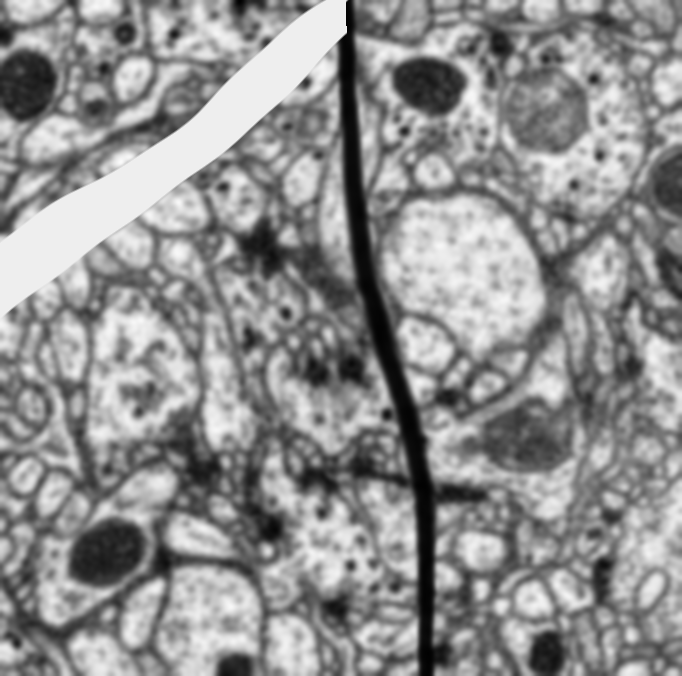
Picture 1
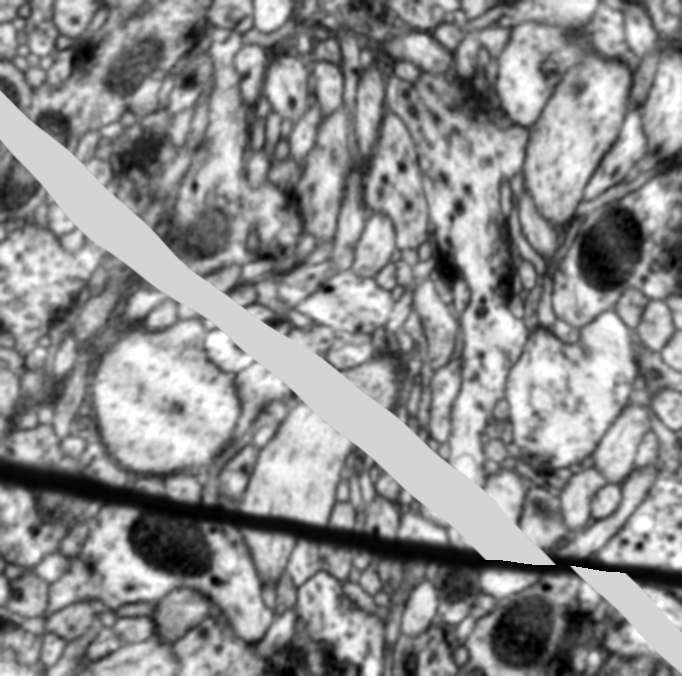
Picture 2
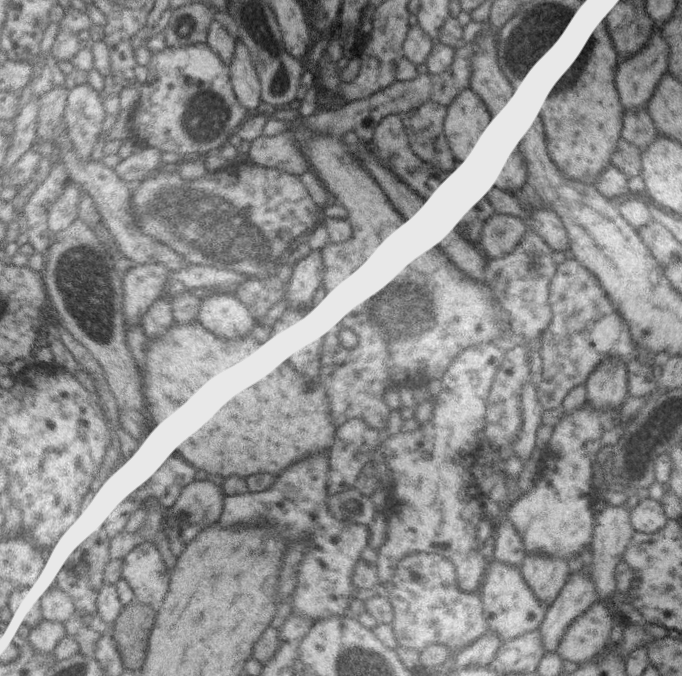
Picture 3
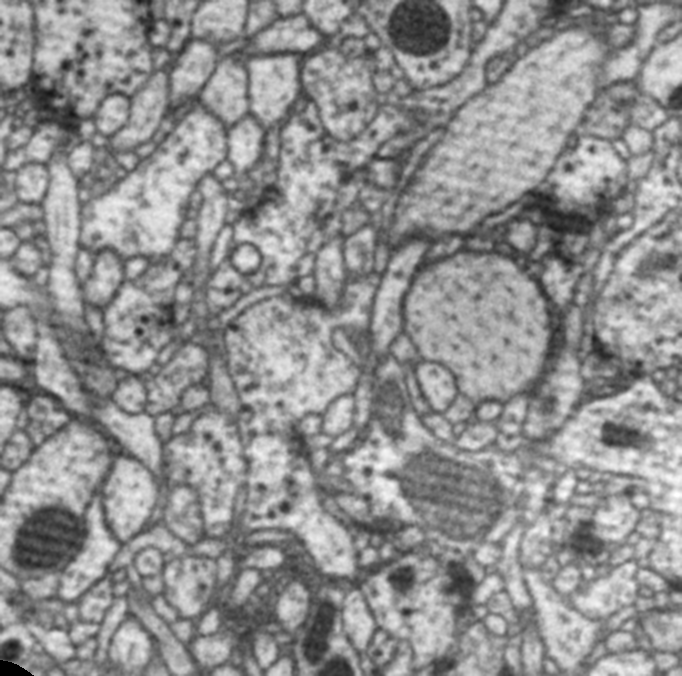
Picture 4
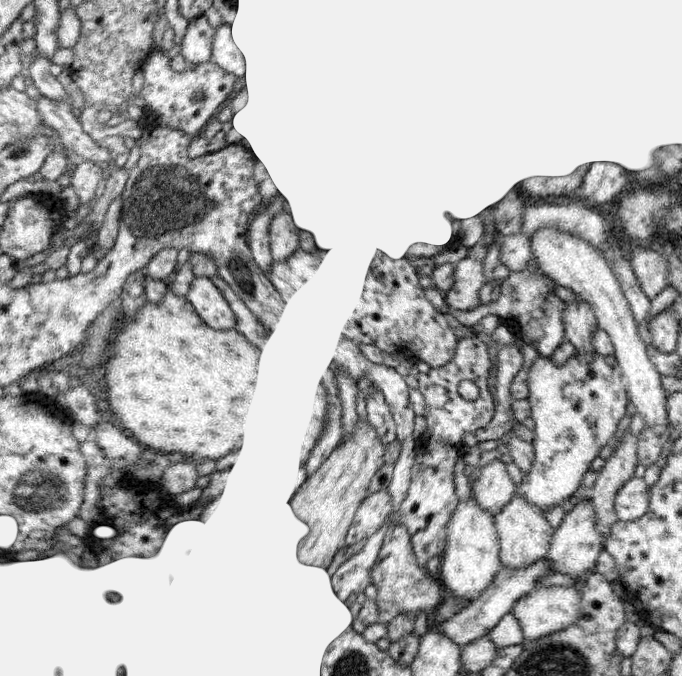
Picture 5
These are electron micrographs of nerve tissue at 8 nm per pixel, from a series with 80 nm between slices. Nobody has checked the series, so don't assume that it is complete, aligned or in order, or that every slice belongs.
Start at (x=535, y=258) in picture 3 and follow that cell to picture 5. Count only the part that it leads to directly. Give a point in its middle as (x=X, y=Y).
(x=470, y=276)

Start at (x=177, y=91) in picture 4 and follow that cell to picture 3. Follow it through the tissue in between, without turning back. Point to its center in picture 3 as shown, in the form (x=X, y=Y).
(x=579, y=594)

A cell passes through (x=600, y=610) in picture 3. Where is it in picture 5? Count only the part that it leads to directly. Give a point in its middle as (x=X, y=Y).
(x=545, y=612)

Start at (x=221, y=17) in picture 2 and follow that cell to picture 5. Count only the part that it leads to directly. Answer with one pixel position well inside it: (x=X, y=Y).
(x=198, y=43)

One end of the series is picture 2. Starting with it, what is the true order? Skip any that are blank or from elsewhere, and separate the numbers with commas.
2, 1, 5, 4, 3

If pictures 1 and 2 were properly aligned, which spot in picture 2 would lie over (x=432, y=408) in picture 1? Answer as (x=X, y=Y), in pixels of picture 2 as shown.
(x=268, y=286)

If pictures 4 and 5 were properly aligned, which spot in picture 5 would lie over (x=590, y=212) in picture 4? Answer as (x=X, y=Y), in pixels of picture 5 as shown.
(x=121, y=523)

